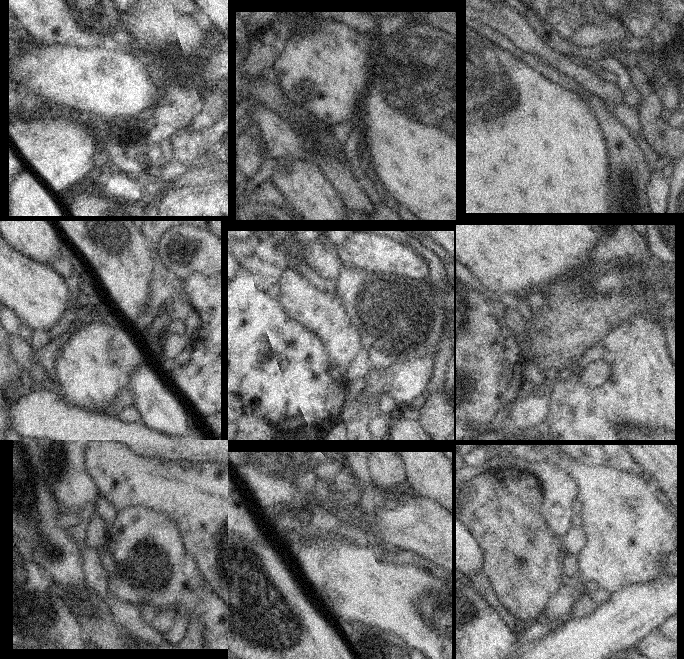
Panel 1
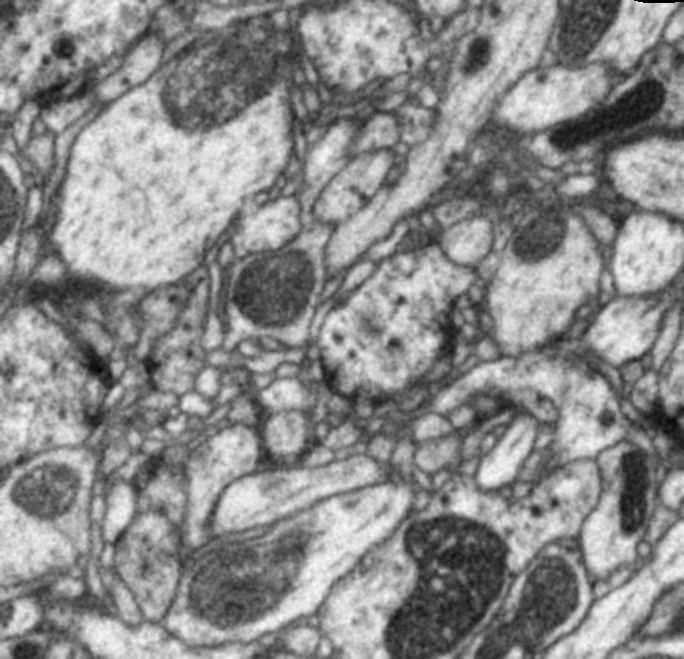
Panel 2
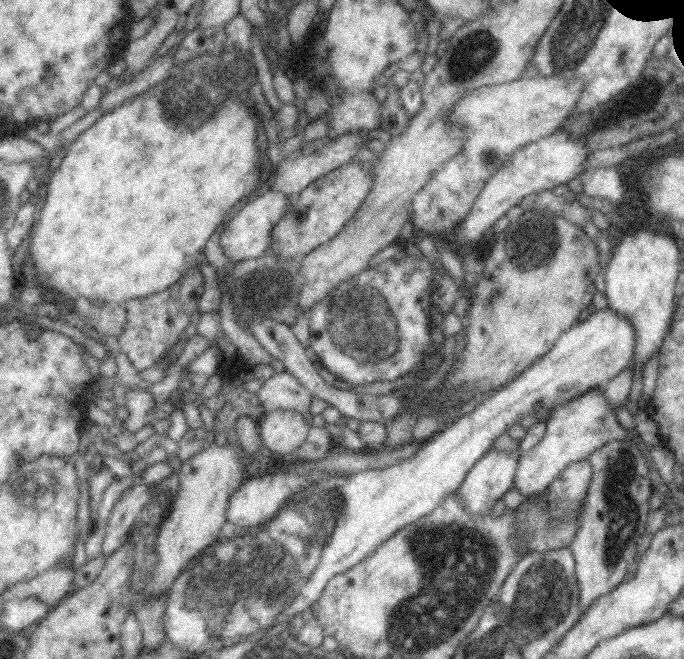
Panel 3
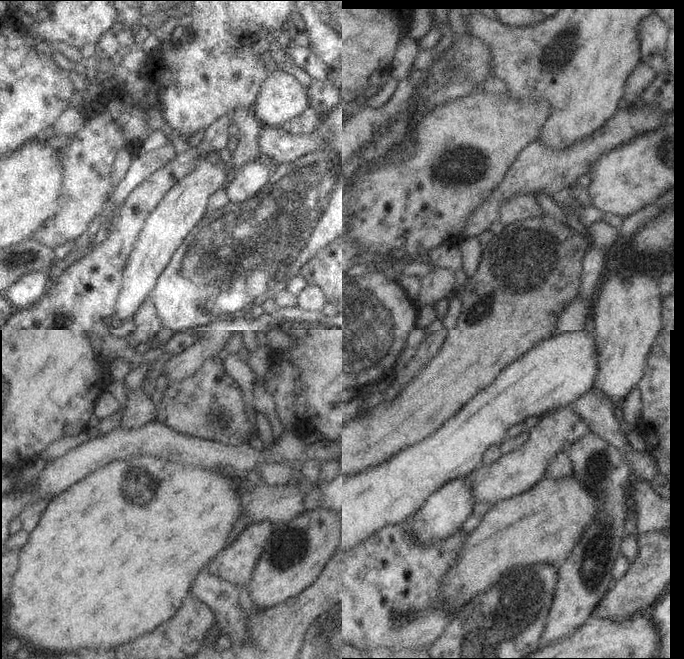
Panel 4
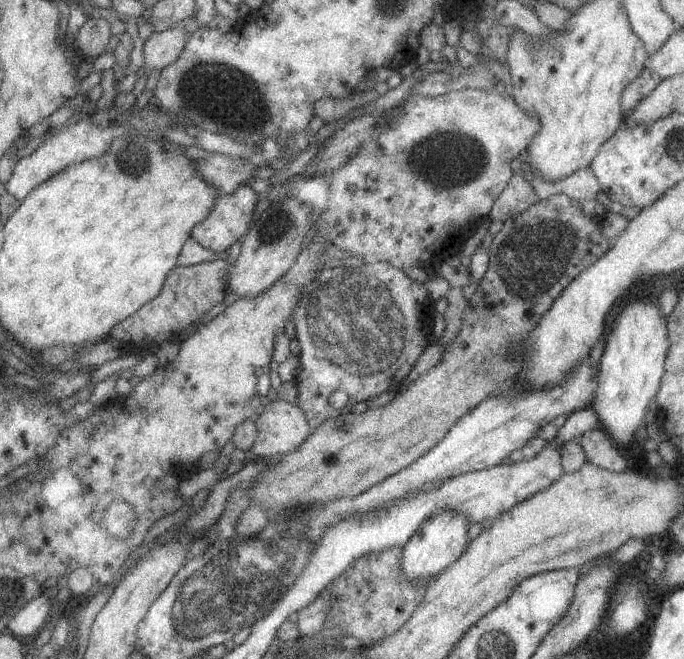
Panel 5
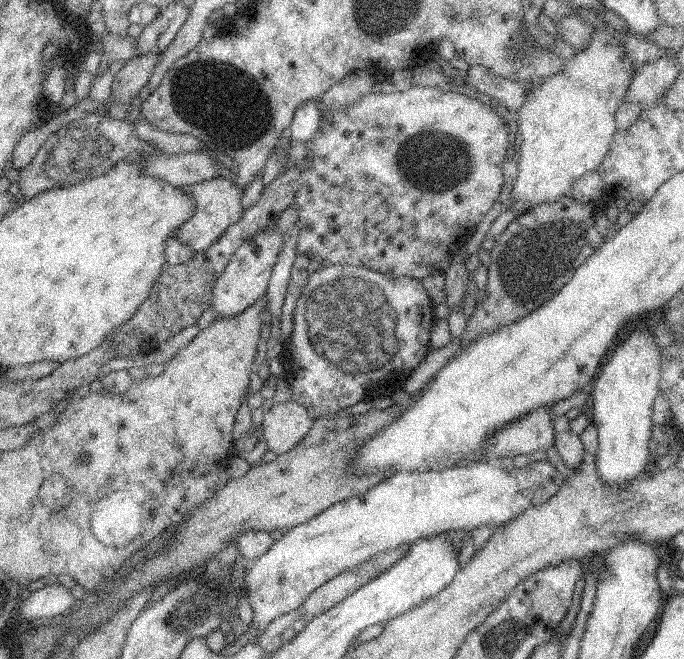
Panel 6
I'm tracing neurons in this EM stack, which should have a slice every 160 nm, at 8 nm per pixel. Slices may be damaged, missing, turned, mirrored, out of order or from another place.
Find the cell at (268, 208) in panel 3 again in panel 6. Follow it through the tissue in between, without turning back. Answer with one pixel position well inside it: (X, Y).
(218, 202)

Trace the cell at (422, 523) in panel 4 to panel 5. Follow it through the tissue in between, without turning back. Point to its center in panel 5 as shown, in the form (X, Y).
(441, 539)

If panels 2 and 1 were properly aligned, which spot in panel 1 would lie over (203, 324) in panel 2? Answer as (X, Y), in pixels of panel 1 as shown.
(464, 343)

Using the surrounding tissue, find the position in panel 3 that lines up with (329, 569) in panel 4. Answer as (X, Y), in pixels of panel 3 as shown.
(328, 240)

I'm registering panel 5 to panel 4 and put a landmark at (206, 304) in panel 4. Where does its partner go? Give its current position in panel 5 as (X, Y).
(207, 633)

